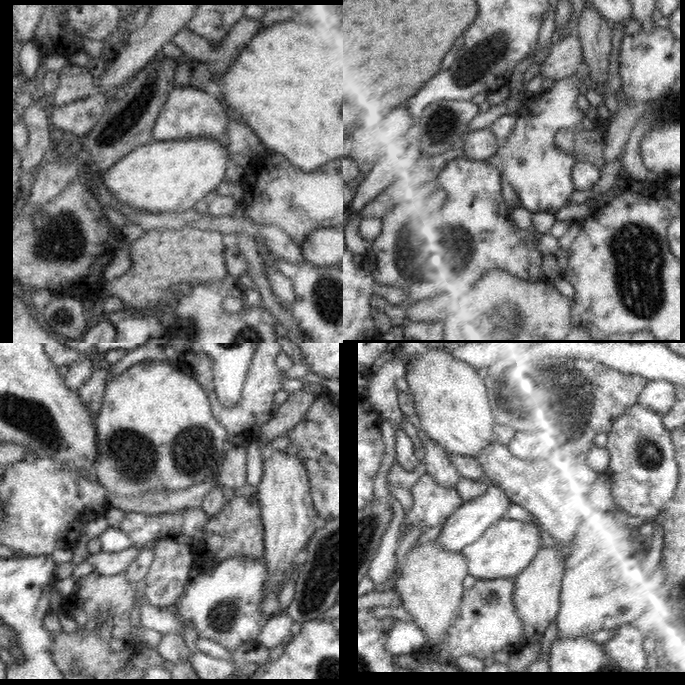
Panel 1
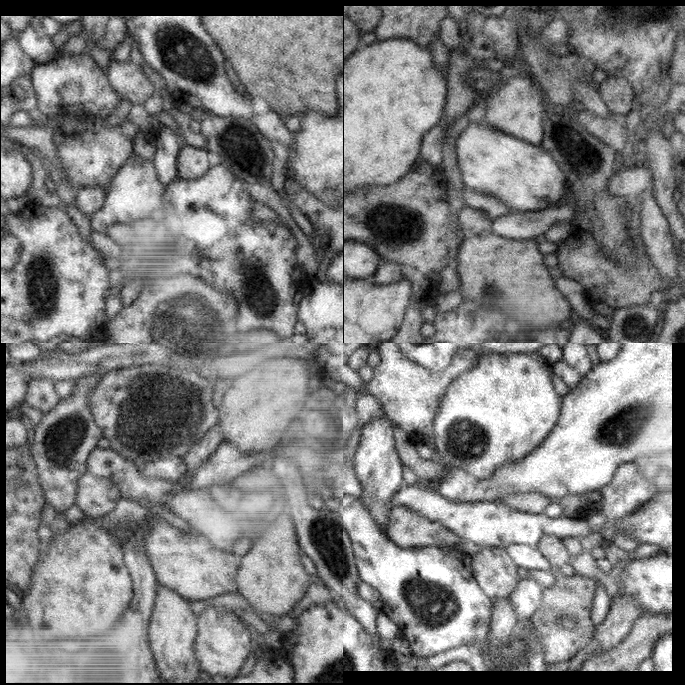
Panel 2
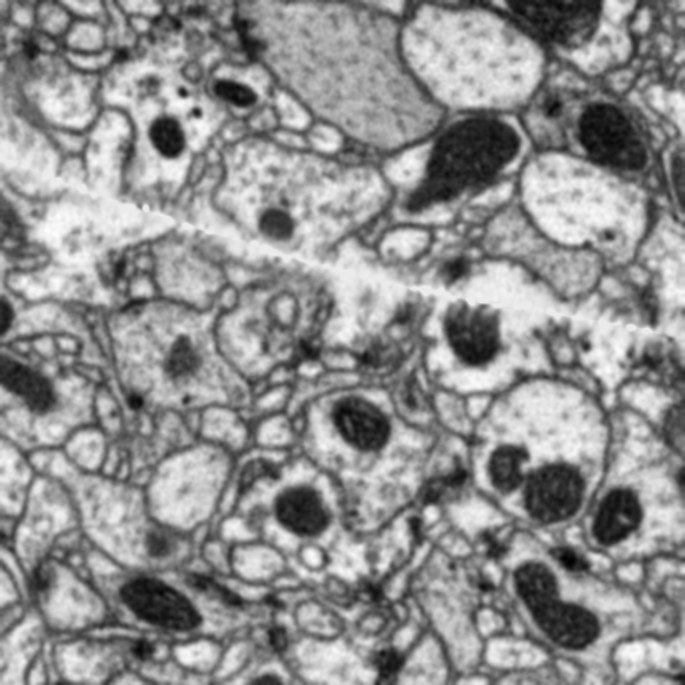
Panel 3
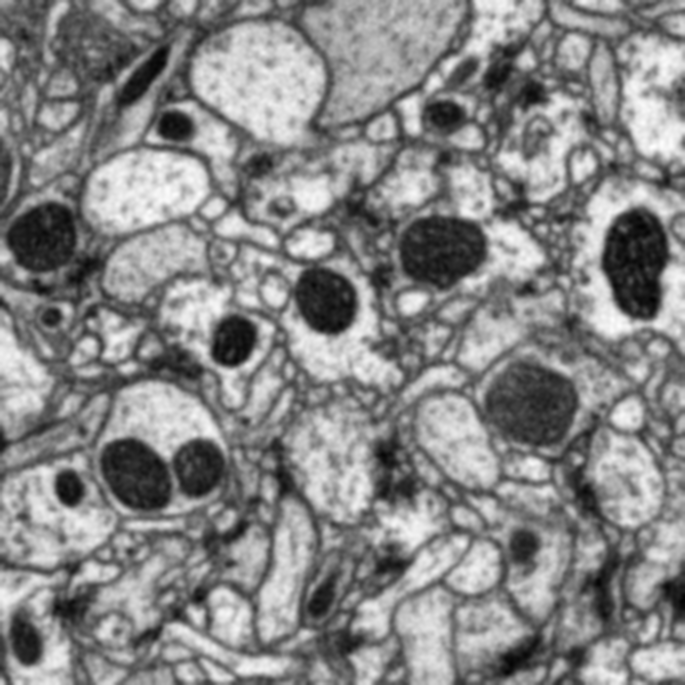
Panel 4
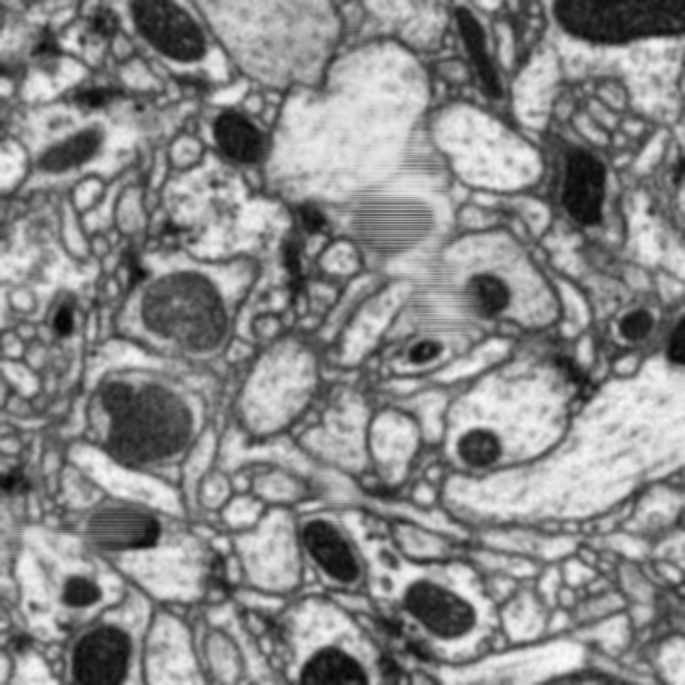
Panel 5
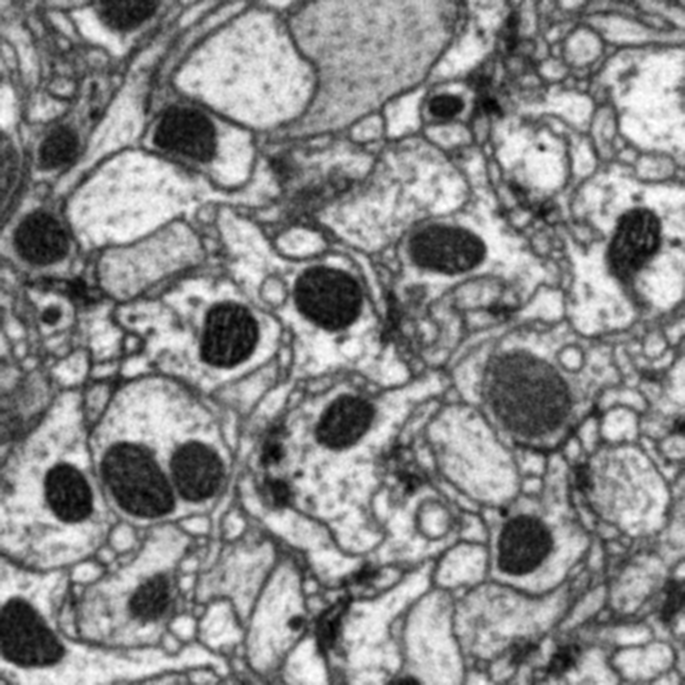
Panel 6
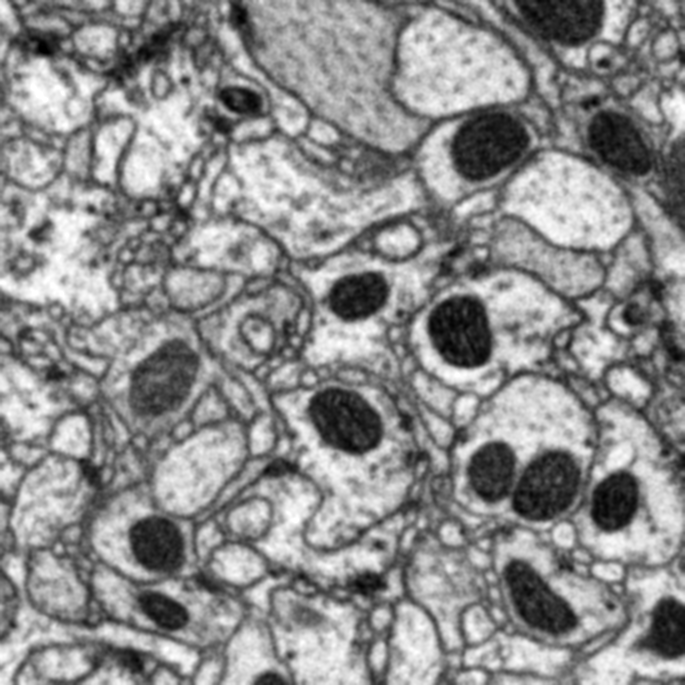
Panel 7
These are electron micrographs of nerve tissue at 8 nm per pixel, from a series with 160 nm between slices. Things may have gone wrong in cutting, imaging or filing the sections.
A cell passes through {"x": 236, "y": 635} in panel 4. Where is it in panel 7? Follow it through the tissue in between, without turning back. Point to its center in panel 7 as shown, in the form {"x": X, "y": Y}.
{"x": 476, "y": 626}

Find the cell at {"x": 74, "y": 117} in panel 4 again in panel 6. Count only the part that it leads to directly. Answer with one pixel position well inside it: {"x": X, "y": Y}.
{"x": 44, "y": 108}

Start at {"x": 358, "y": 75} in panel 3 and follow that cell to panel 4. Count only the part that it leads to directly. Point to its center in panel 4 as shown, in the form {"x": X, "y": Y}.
{"x": 380, "y": 42}

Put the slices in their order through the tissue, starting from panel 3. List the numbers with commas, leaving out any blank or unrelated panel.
3, 7, 6, 4, 1, 2, 5

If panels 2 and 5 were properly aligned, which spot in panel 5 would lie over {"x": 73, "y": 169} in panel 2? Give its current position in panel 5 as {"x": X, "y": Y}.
{"x": 73, "y": 154}

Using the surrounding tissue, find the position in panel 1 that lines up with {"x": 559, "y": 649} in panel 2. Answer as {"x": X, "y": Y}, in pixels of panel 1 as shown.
{"x": 103, "y": 652}

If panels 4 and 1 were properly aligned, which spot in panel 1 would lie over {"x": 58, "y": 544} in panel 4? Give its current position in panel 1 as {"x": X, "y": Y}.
{"x": 50, "y": 532}

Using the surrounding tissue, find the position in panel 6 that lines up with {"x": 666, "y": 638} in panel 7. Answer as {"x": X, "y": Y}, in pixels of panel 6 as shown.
{"x": 18, "y": 638}

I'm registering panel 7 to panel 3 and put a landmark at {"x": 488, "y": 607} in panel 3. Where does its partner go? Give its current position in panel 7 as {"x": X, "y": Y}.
{"x": 481, "y": 605}

